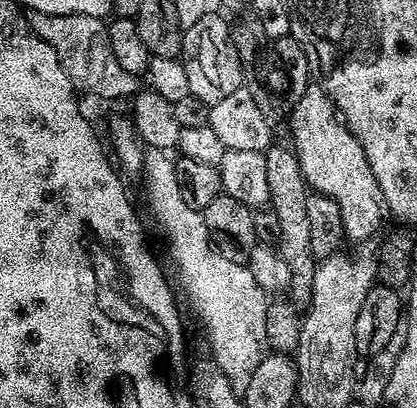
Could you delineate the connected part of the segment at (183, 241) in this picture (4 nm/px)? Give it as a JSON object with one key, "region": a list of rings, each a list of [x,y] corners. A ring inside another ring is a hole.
{"region":[[[164,150],[144,151],[145,202],[169,245],[169,258],[177,269],[177,278],[209,337],[212,361],[229,382],[244,384],[251,380],[251,372],[259,368],[267,353],[267,296],[255,284],[248,265],[232,262],[209,243],[211,235],[205,215],[184,203],[179,184],[175,181],[173,163],[174,159]]]}

